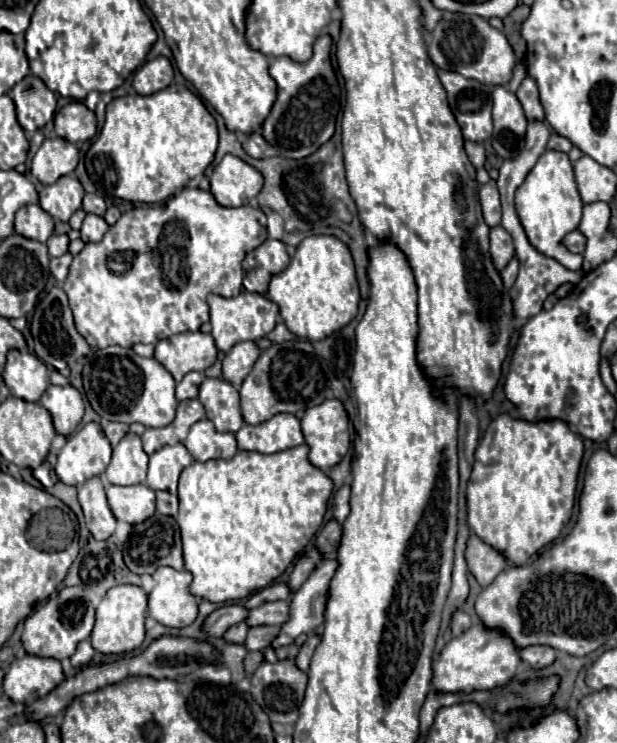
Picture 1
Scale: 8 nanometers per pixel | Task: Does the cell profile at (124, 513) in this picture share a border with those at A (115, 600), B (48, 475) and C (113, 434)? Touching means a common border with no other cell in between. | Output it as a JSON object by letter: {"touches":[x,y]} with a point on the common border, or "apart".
{"A":"apart","B":"apart","C":"apart"}

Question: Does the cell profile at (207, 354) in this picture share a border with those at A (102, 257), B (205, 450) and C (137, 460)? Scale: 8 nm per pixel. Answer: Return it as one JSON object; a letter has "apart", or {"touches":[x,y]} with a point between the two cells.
{"A":{"touches":[177,333]},"B":"apart","C":"apart"}

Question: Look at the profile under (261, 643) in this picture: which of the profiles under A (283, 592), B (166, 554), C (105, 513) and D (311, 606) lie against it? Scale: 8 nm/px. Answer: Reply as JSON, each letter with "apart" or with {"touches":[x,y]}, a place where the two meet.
{"A":"apart","B":"apart","C":"apart","D":{"touches":[277,636]}}

